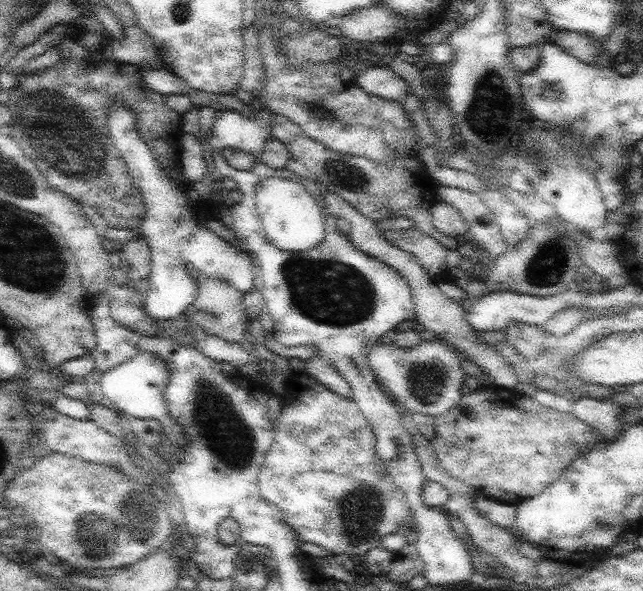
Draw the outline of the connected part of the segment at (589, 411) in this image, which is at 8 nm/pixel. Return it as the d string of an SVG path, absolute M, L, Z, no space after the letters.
M583 397L574 402L571 412L584 424L590 424L595 432L601 434L600 440L603 438L605 442L614 440L621 429L621 407L612 399Z

